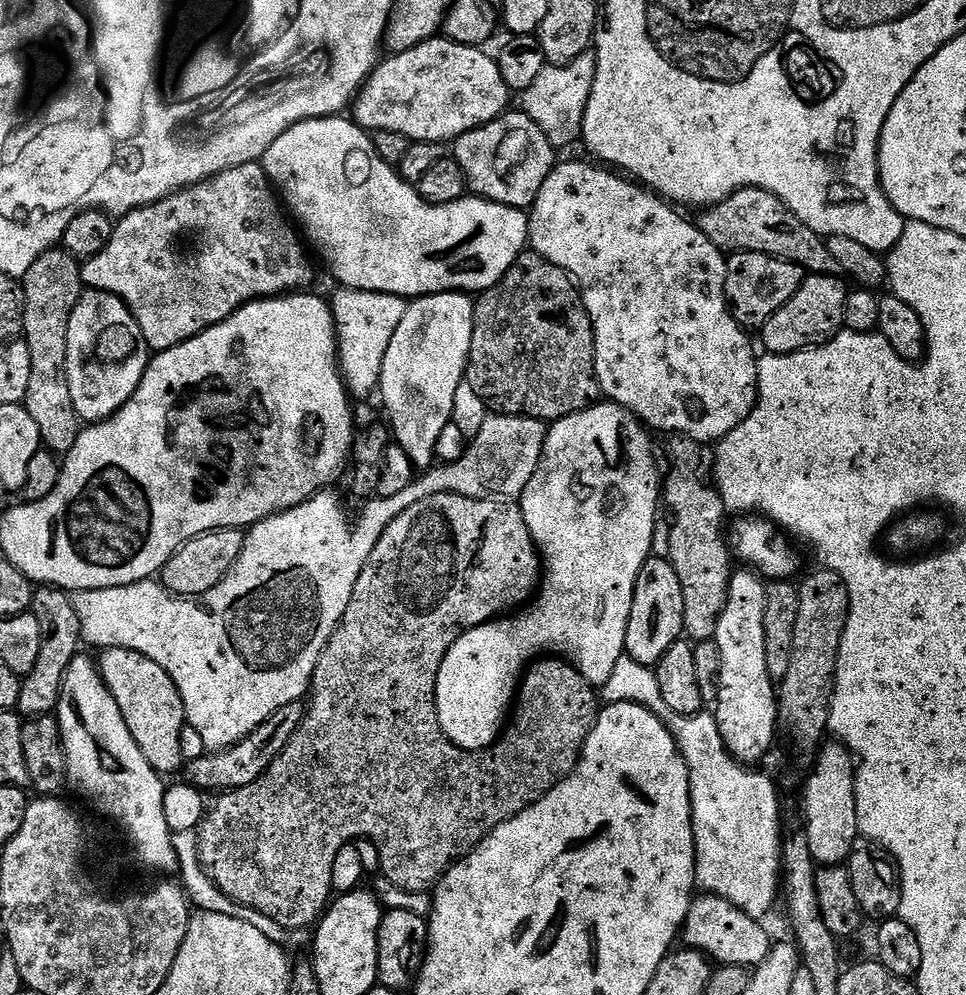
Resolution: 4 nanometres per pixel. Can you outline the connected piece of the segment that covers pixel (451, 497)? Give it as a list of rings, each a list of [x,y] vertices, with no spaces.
[[[444,493],[411,502],[407,507],[405,512],[400,512],[397,516],[395,513],[389,519],[386,530],[382,538],[378,538],[362,574],[358,574],[350,606],[346,606],[346,614],[342,614],[339,626],[322,650],[322,658],[318,658],[318,666],[312,675],[310,699],[306,704],[304,721],[298,726],[294,738],[290,738],[286,750],[278,754],[278,758],[272,763],[270,770],[262,774],[262,778],[250,782],[250,786],[233,788],[231,792],[217,795],[216,805],[213,808],[211,805],[205,811],[198,827],[200,863],[204,865],[204,873],[212,880],[212,884],[218,886],[218,890],[222,890],[222,894],[229,896],[235,904],[250,906],[250,910],[258,910],[266,914],[266,918],[274,918],[278,926],[289,930],[308,927],[311,929],[324,915],[334,896],[334,858],[338,858],[338,850],[342,850],[342,846],[357,840],[365,839],[375,846],[380,859],[380,872],[394,887],[412,894],[431,891],[446,869],[472,852],[502,822],[509,821],[512,816],[541,800],[551,788],[558,786],[558,782],[562,782],[573,772],[581,752],[584,751],[586,738],[596,724],[598,692],[594,685],[586,682],[586,678],[582,678],[582,674],[574,665],[559,658],[544,658],[533,663],[530,671],[523,677],[522,687],[518,692],[518,703],[511,713],[510,723],[491,748],[467,751],[450,742],[442,726],[436,728],[436,721],[439,720],[436,709],[438,670],[442,670],[442,662],[450,646],[454,646],[454,642],[458,642],[458,638],[462,638],[462,634],[466,634],[471,628],[488,624],[491,620],[527,605],[533,599],[542,579],[542,561],[524,521],[524,515],[520,513],[519,503],[509,502],[507,499],[475,500],[458,494]]]

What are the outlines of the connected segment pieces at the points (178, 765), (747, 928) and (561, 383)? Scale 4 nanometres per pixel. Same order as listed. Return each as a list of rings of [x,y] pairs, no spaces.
[[[109,648],[101,651],[98,656],[98,663],[100,665],[100,676],[103,678],[106,686],[110,690],[110,694],[114,696],[114,702],[118,702],[118,710],[122,710],[122,718],[126,718],[126,726],[130,726],[130,734],[134,734],[134,742],[138,742],[138,750],[142,750],[142,754],[146,754],[146,762],[150,762],[150,766],[154,766],[154,770],[158,773],[179,773],[186,763],[186,755],[184,756],[186,717],[184,715],[182,694],[178,694],[178,686],[174,686],[174,678],[170,678],[170,674],[166,674],[166,670],[162,670],[162,666],[158,666],[158,662],[153,662],[152,659],[146,658],[146,654],[138,654],[134,650],[126,650],[125,648]]]
[[[700,894],[693,899],[684,919],[682,940],[687,947],[693,948],[695,952],[703,952],[709,961],[717,965],[729,964],[755,970],[768,956],[774,943],[773,937],[768,937],[767,930],[760,924],[763,923],[757,917],[738,910],[726,902],[726,898]]]
[[[525,250],[493,288],[479,293],[475,305],[466,384],[472,387],[473,394],[488,407],[486,409],[502,415],[529,416],[551,422],[591,408],[601,399],[590,314],[584,308],[580,289],[568,273],[538,253]]]

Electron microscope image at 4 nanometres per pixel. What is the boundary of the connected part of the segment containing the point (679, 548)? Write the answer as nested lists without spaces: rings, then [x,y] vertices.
[[[676,436],[672,444],[672,469],[662,484],[662,500],[672,507],[672,529],[668,532],[666,559],[674,566],[682,582],[682,618],[684,636],[693,642],[715,637],[722,606],[726,606],[728,587],[734,571],[734,556],[726,539],[726,509],[719,492],[704,481],[710,456],[705,445],[689,436]]]

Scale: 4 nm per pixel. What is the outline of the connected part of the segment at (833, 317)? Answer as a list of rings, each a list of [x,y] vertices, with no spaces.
[[[805,275],[794,298],[790,298],[786,306],[779,308],[764,323],[762,335],[764,344],[768,347],[765,349],[774,356],[789,356],[791,352],[801,352],[803,348],[816,348],[820,344],[827,344],[844,328],[844,311],[849,289],[844,288],[843,283],[845,284],[845,281],[839,275]]]

